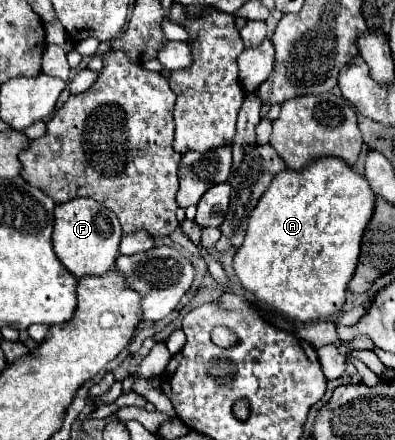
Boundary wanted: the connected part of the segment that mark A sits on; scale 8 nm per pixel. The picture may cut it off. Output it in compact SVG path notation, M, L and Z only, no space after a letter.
M318 159L302 171L284 169L266 189L254 207L242 247L234 253L234 273L244 291L248 291L266 309L294 321L326 321L342 311L346 303L348 281L354 275L362 233L374 211L374 191L364 175L354 173L342 159Z

